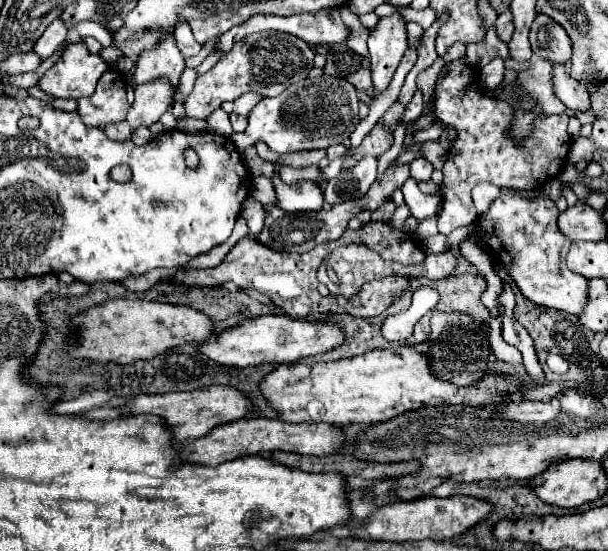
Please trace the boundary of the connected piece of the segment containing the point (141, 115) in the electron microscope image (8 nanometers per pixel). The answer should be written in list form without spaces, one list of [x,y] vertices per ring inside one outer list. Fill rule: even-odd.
[[[154,80],[134,88],[134,102],[128,108],[130,130],[152,126],[172,104],[172,86],[168,80]]]

